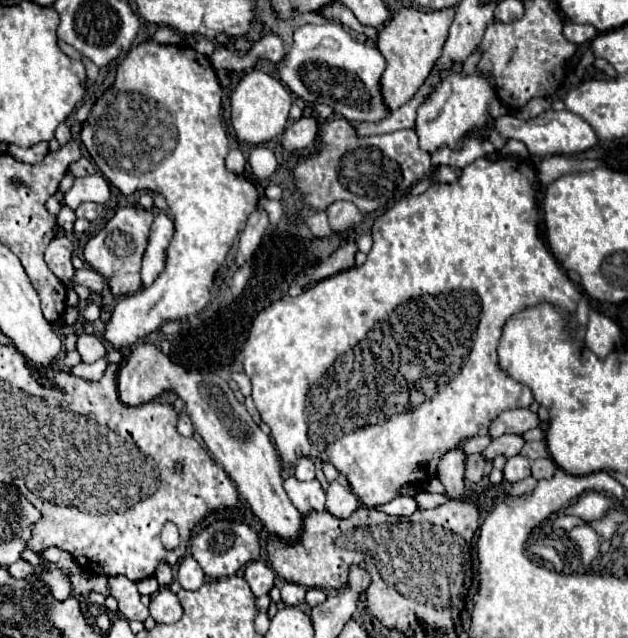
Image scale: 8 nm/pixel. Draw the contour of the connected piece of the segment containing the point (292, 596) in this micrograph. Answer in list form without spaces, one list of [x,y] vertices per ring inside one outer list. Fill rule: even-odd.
[[[292,582],[282,584],[282,600],[286,602],[286,606],[300,606],[304,602],[304,596],[306,596],[304,586]]]

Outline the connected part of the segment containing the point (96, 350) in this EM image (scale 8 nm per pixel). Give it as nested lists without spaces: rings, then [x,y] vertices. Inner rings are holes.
[[[82,332],[78,336],[78,348],[76,350],[80,352],[82,362],[96,362],[96,360],[100,360],[106,354],[104,344],[96,336],[86,334],[86,332]]]

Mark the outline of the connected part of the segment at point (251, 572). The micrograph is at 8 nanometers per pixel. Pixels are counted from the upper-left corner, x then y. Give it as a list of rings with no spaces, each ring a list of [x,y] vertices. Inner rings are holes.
[[[250,562],[250,564],[246,566],[244,578],[246,578],[246,582],[250,584],[252,594],[262,596],[262,594],[268,594],[268,592],[272,590],[276,574],[274,574],[272,568],[270,568],[268,564],[264,564],[264,562]]]

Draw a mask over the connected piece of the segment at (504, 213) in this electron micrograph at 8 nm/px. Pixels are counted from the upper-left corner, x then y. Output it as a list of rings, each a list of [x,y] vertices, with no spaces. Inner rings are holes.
[[[478,158],[468,164],[460,178],[452,184],[432,184],[424,194],[404,196],[390,210],[380,214],[372,226],[372,250],[368,252],[368,260],[362,266],[354,266],[336,276],[320,280],[306,292],[294,298],[282,298],[268,308],[264,308],[252,322],[250,336],[244,344],[244,372],[252,380],[252,398],[262,416],[262,420],[270,426],[278,454],[284,464],[294,464],[300,456],[318,456],[322,462],[332,462],[338,472],[350,482],[354,494],[362,504],[374,508],[378,504],[386,504],[398,496],[404,484],[426,482],[436,474],[438,460],[452,448],[456,448],[464,438],[488,434],[490,422],[510,408],[528,408],[534,402],[530,388],[514,382],[506,372],[498,366],[498,340],[502,334],[504,322],[524,310],[530,304],[538,304],[548,300],[558,304],[566,312],[574,312],[576,304],[582,296],[580,288],[570,282],[566,272],[556,264],[552,252],[546,250],[544,242],[538,236],[538,206],[534,186],[538,184],[538,176],[532,164],[516,164],[508,162],[512,158],[502,160],[486,160]],[[422,394],[432,394],[432,398],[422,402]]]

